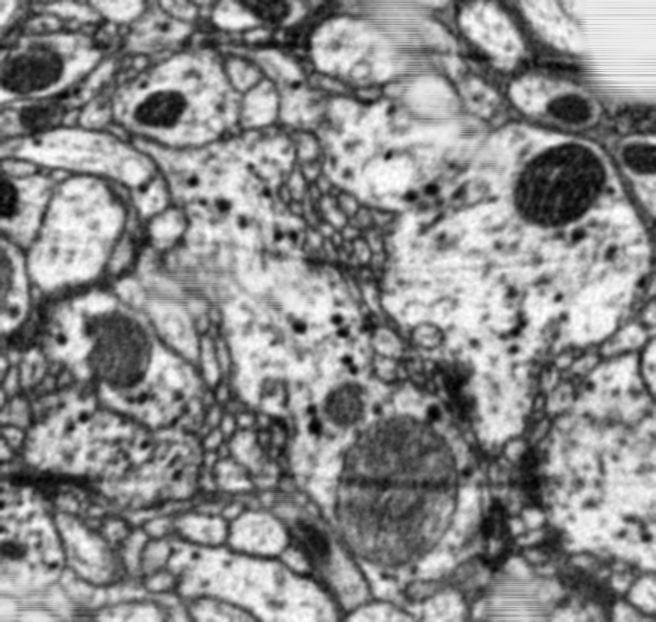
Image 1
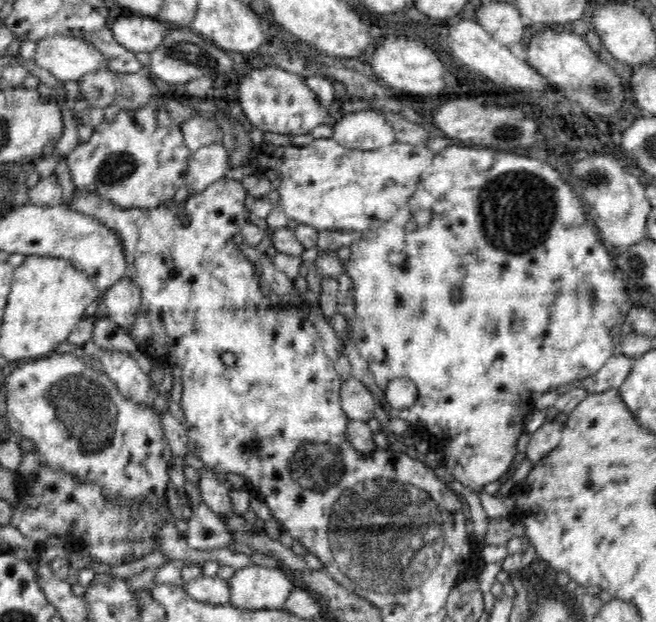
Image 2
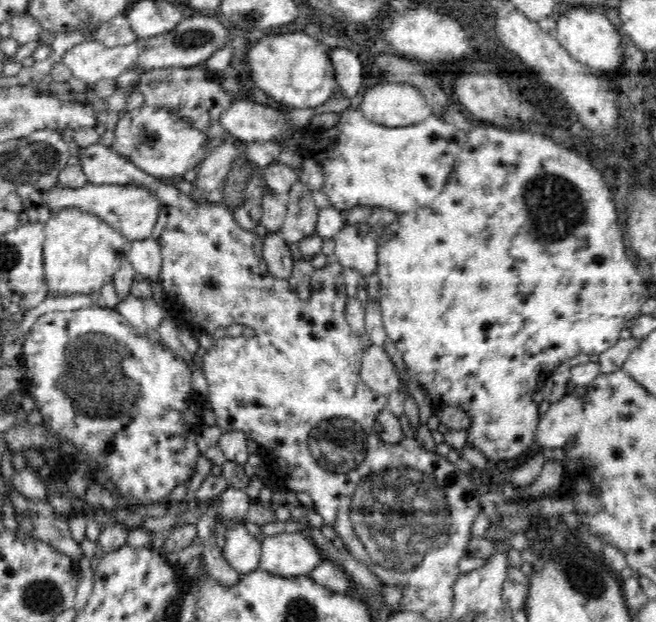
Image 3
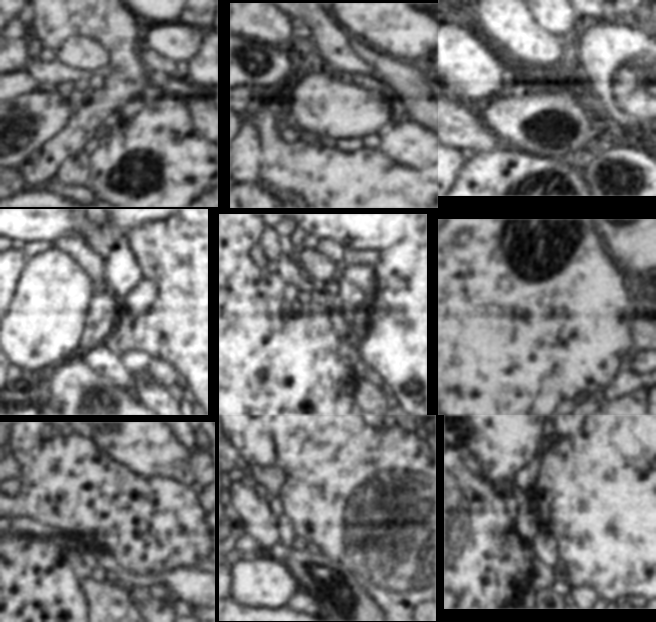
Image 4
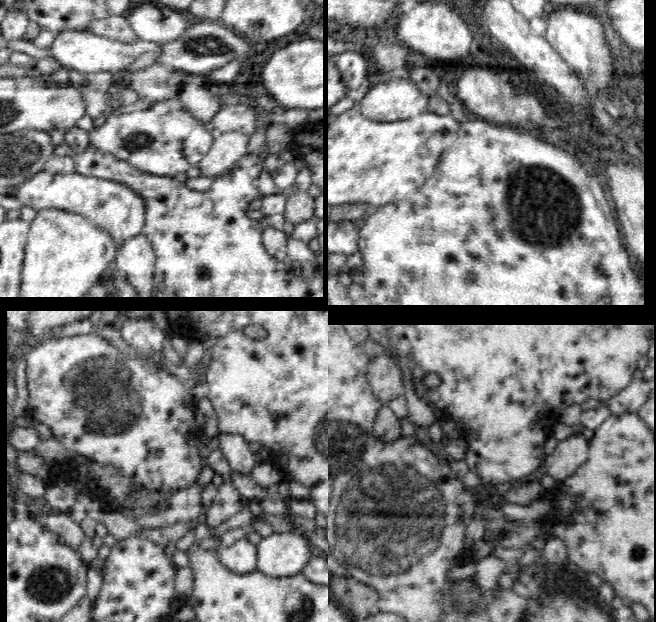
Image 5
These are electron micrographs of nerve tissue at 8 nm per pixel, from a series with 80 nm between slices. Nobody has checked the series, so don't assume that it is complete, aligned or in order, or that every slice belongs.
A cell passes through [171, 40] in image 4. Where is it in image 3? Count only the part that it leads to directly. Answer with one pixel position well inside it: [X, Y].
[149, 18]

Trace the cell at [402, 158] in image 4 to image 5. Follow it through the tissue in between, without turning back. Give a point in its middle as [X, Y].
[388, 101]

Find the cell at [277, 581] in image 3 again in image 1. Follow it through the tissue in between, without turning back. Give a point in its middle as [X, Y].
[302, 619]

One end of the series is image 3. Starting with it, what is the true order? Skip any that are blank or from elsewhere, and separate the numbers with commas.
3, 5, 2, 1, 4

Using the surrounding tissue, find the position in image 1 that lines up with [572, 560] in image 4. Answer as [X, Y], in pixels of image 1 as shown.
[563, 538]

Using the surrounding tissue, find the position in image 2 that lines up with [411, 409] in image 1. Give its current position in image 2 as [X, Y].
[390, 475]

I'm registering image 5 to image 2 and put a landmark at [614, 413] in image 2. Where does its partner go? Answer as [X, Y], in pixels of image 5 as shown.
[638, 434]

